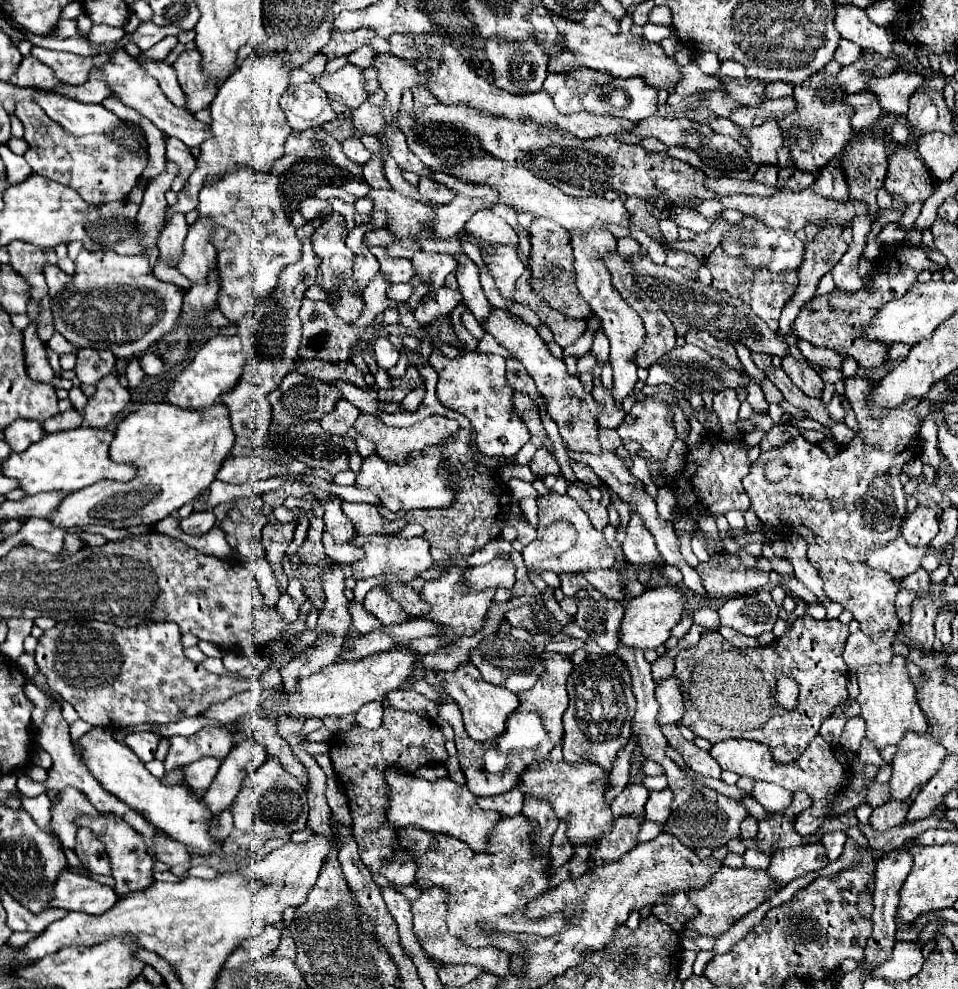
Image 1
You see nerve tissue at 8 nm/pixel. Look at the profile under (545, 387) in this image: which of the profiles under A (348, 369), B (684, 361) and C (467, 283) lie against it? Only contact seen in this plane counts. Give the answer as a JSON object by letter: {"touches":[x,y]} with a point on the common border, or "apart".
{"A":"apart","B":"apart","C":{"touches":[487,316]}}

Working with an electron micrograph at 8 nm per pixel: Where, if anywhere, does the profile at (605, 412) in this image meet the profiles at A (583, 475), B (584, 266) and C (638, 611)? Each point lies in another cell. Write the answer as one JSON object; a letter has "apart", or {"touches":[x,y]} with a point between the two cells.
{"A":"apart","B":{"touches":[615,402]},"C":"apart"}

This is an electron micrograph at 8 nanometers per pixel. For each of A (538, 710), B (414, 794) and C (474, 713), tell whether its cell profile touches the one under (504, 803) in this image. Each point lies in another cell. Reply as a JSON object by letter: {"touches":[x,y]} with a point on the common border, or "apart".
{"A":{"touches":[497,794]},"B":{"touches":[485,809]},"C":"apart"}

